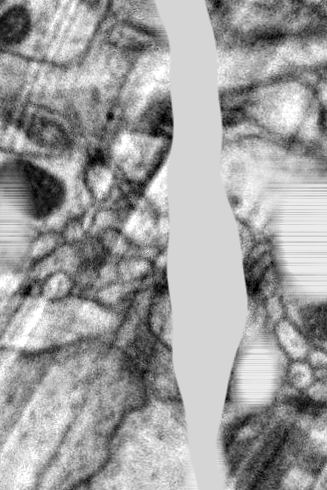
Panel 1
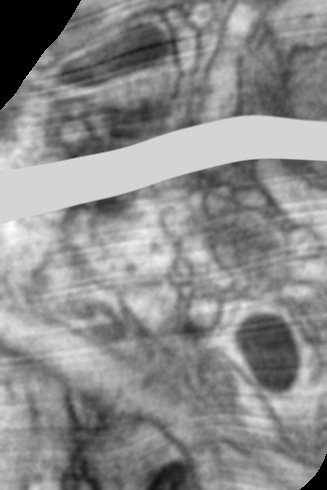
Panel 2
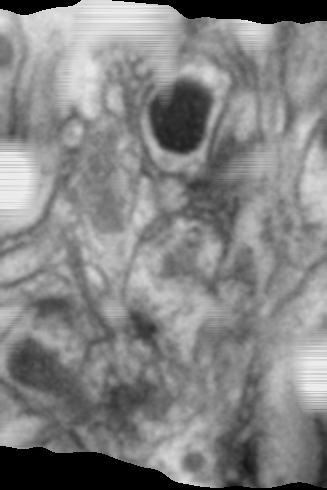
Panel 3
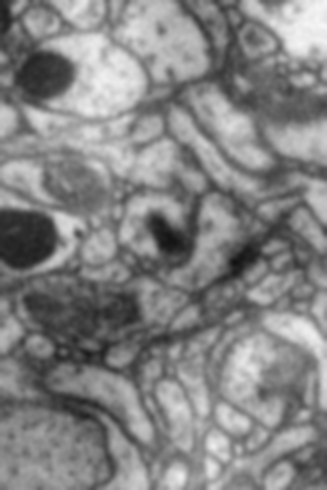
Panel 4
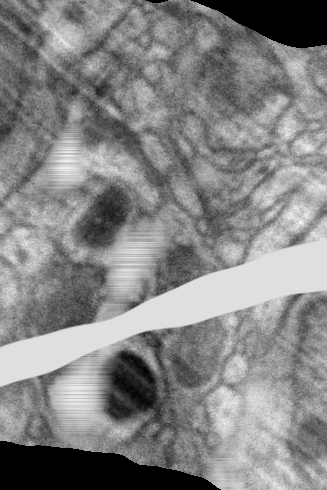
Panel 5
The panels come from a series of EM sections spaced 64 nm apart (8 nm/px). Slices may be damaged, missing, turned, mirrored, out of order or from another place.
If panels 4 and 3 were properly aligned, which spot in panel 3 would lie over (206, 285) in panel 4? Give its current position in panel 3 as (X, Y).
(129, 302)

